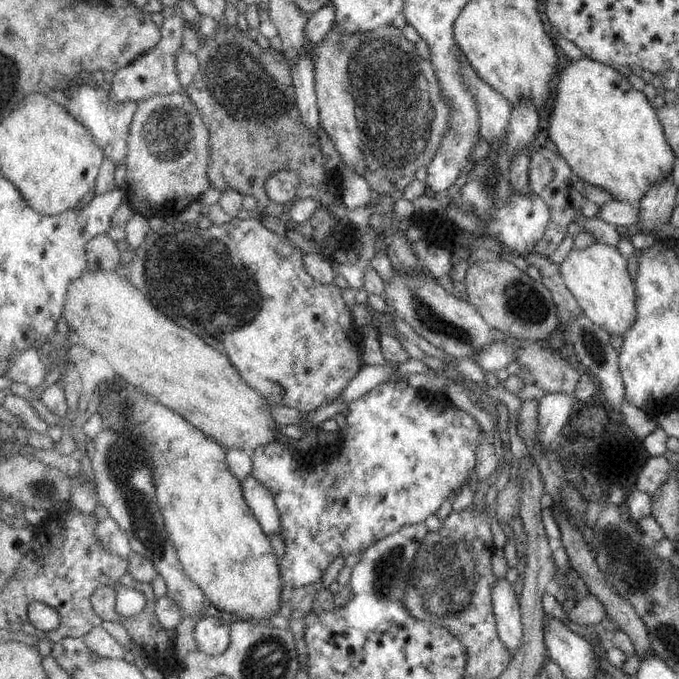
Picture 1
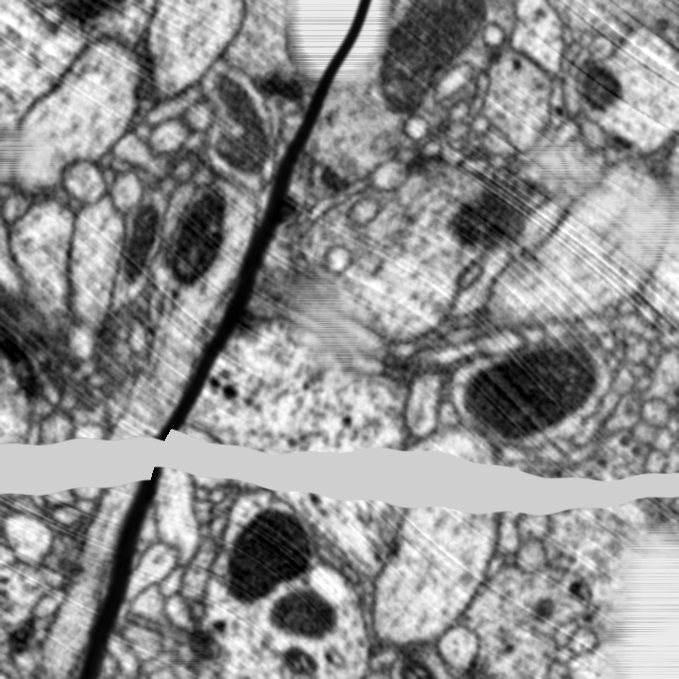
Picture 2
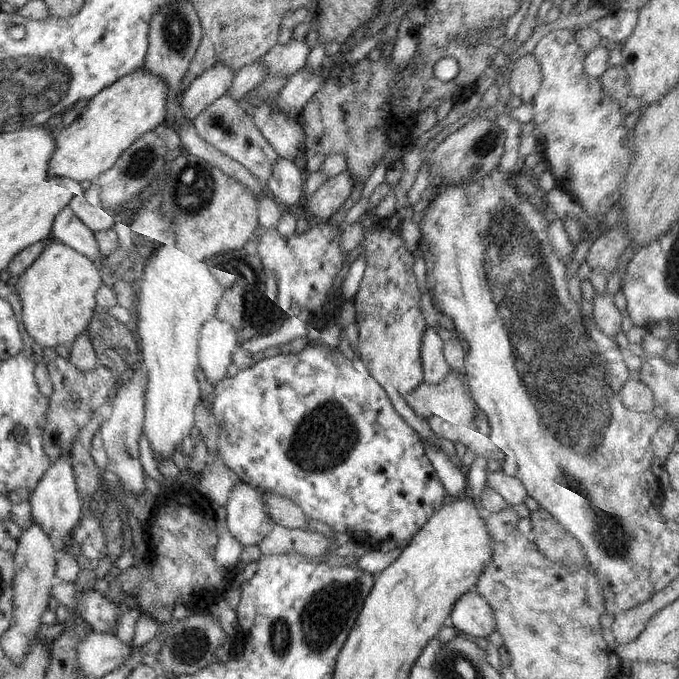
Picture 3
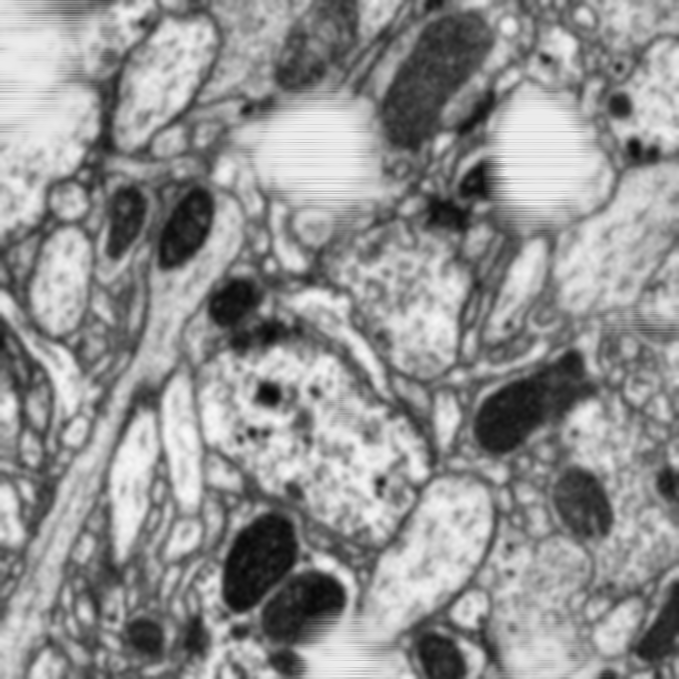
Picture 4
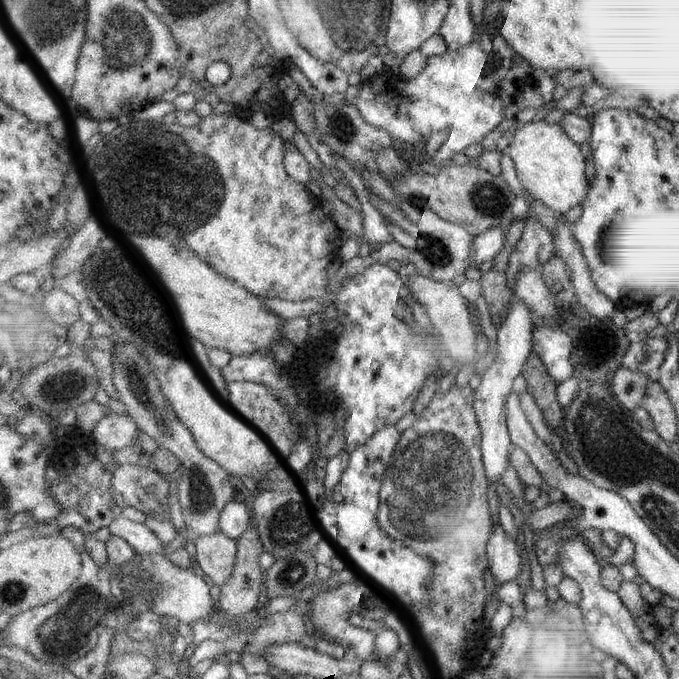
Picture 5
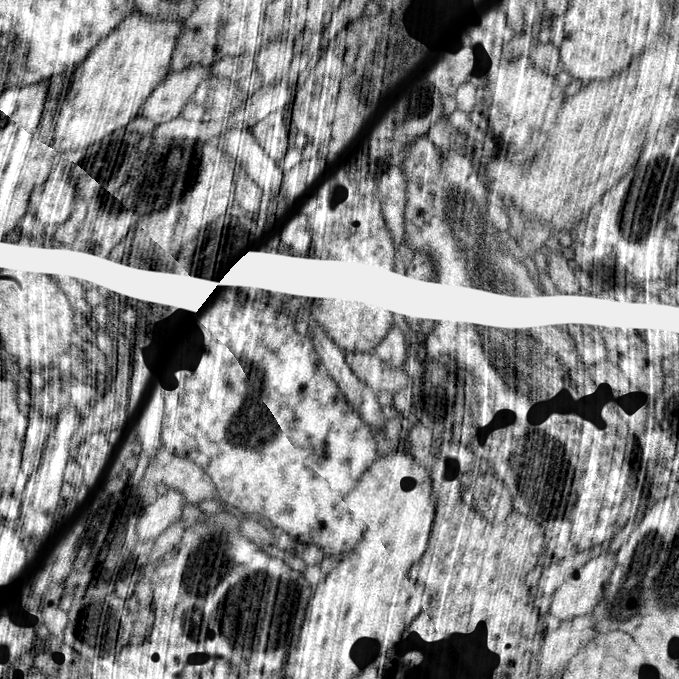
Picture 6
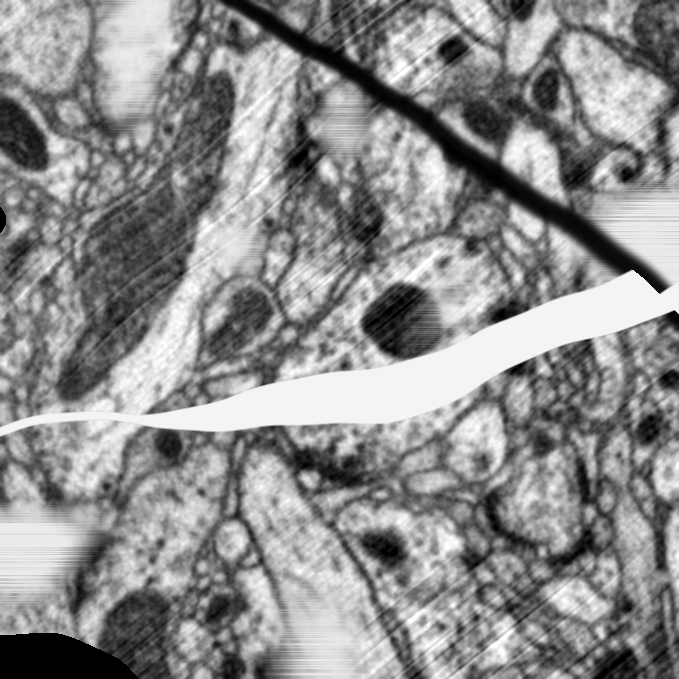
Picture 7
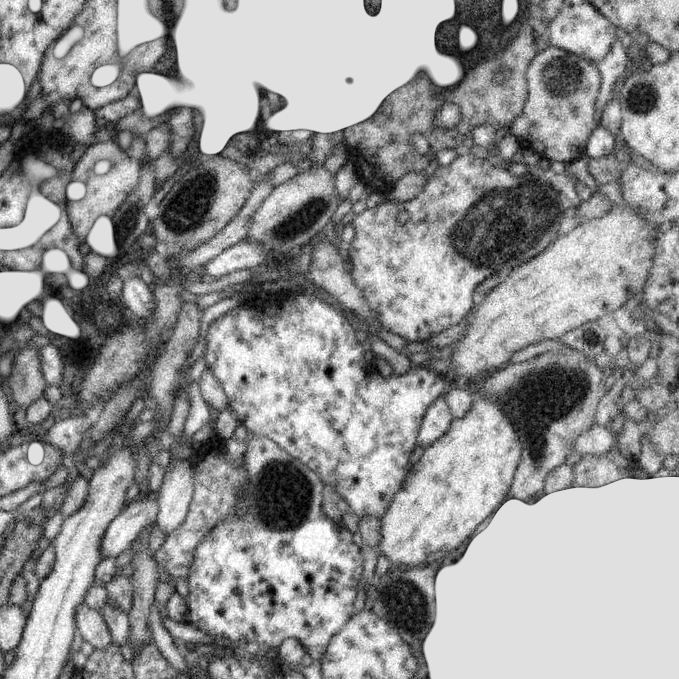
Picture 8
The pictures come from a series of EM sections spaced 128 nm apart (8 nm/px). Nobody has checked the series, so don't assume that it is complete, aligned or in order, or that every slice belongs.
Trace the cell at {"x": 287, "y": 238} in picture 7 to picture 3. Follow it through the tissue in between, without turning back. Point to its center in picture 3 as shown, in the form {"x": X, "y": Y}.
{"x": 434, "y": 365}

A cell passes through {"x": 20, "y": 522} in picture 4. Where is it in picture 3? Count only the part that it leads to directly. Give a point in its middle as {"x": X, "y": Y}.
{"x": 33, "y": 562}

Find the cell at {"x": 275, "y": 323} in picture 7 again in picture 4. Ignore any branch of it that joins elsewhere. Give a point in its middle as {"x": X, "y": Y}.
{"x": 411, "y": 393}

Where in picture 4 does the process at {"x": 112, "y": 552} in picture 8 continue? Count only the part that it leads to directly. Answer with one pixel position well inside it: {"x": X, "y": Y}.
{"x": 185, "y": 535}

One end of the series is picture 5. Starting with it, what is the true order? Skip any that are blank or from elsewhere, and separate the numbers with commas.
5, 1, 8, 2, 4, 6, 3, 7

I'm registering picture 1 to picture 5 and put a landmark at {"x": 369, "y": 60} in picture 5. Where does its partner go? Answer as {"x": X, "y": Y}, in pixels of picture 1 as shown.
{"x": 410, "y": 185}

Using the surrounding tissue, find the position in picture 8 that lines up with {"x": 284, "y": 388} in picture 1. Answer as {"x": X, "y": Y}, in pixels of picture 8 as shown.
{"x": 414, "y": 320}

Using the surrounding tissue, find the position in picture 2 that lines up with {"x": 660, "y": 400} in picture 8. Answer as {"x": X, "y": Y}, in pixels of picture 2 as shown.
{"x": 657, "y": 418}

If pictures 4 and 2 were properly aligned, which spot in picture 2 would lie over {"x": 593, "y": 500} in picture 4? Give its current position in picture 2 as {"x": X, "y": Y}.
{"x": 587, "y": 527}

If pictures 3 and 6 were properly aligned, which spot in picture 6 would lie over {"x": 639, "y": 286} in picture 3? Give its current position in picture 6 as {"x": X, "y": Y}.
{"x": 586, "y": 236}

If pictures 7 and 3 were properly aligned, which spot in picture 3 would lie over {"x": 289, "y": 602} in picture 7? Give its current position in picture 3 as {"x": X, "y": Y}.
{"x": 411, "y": 664}

